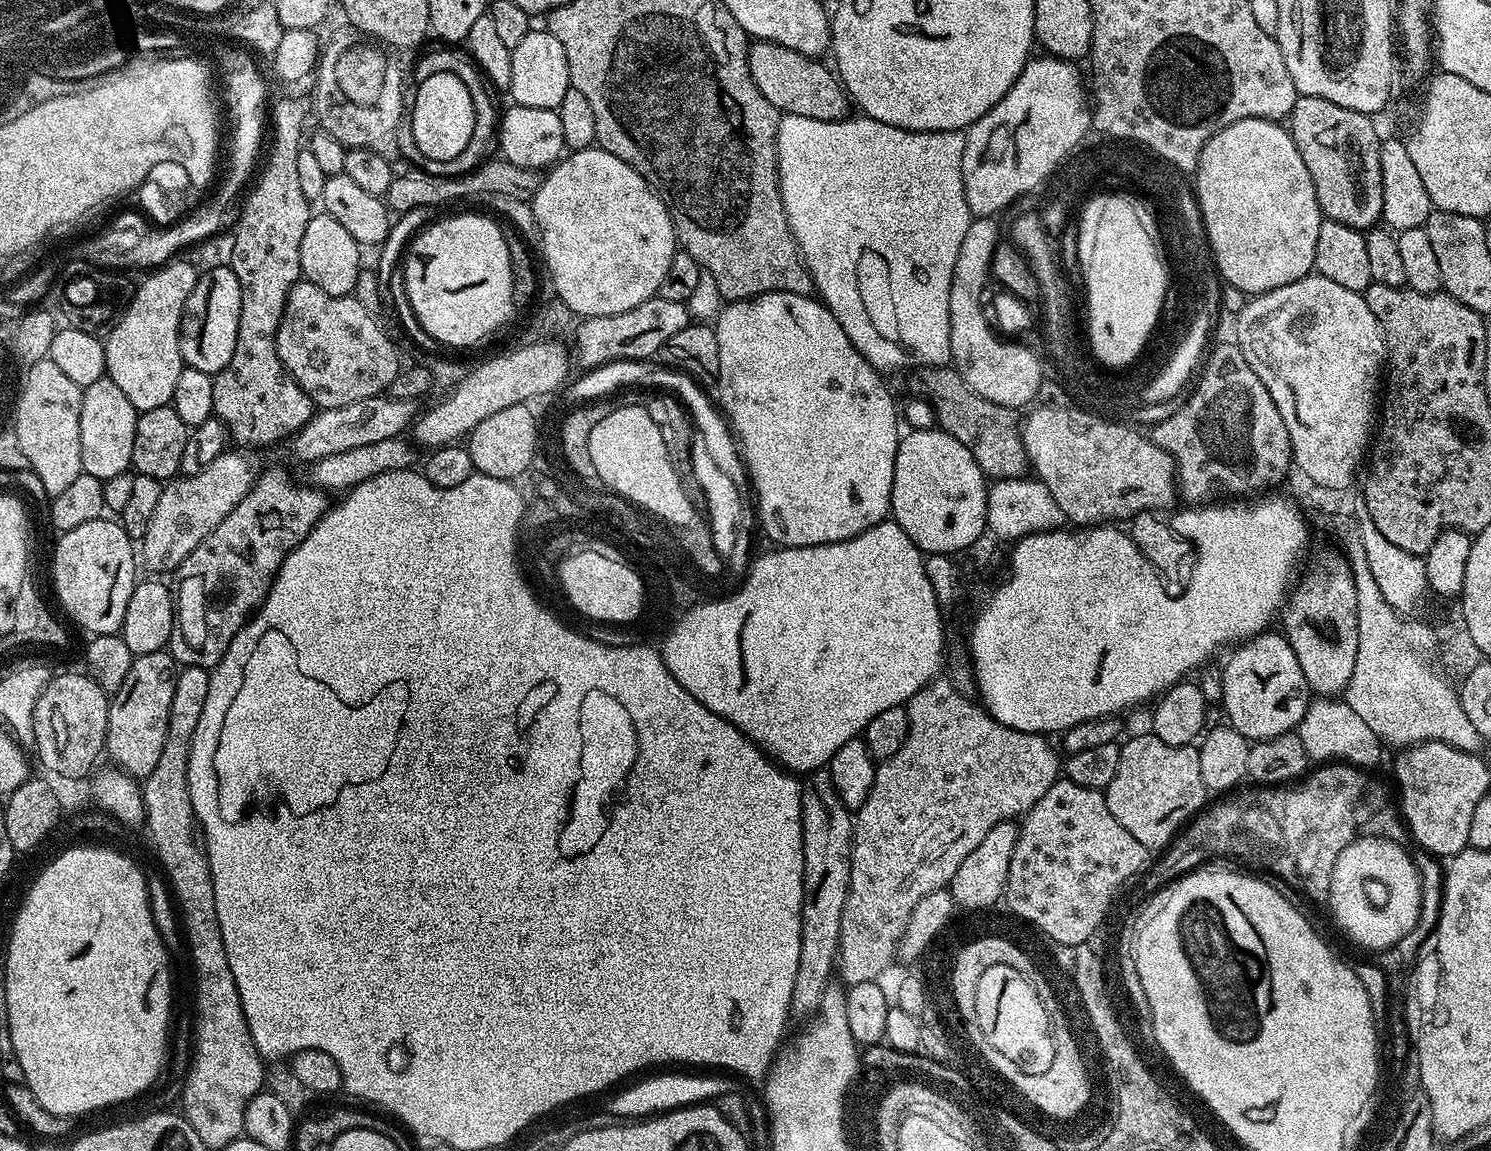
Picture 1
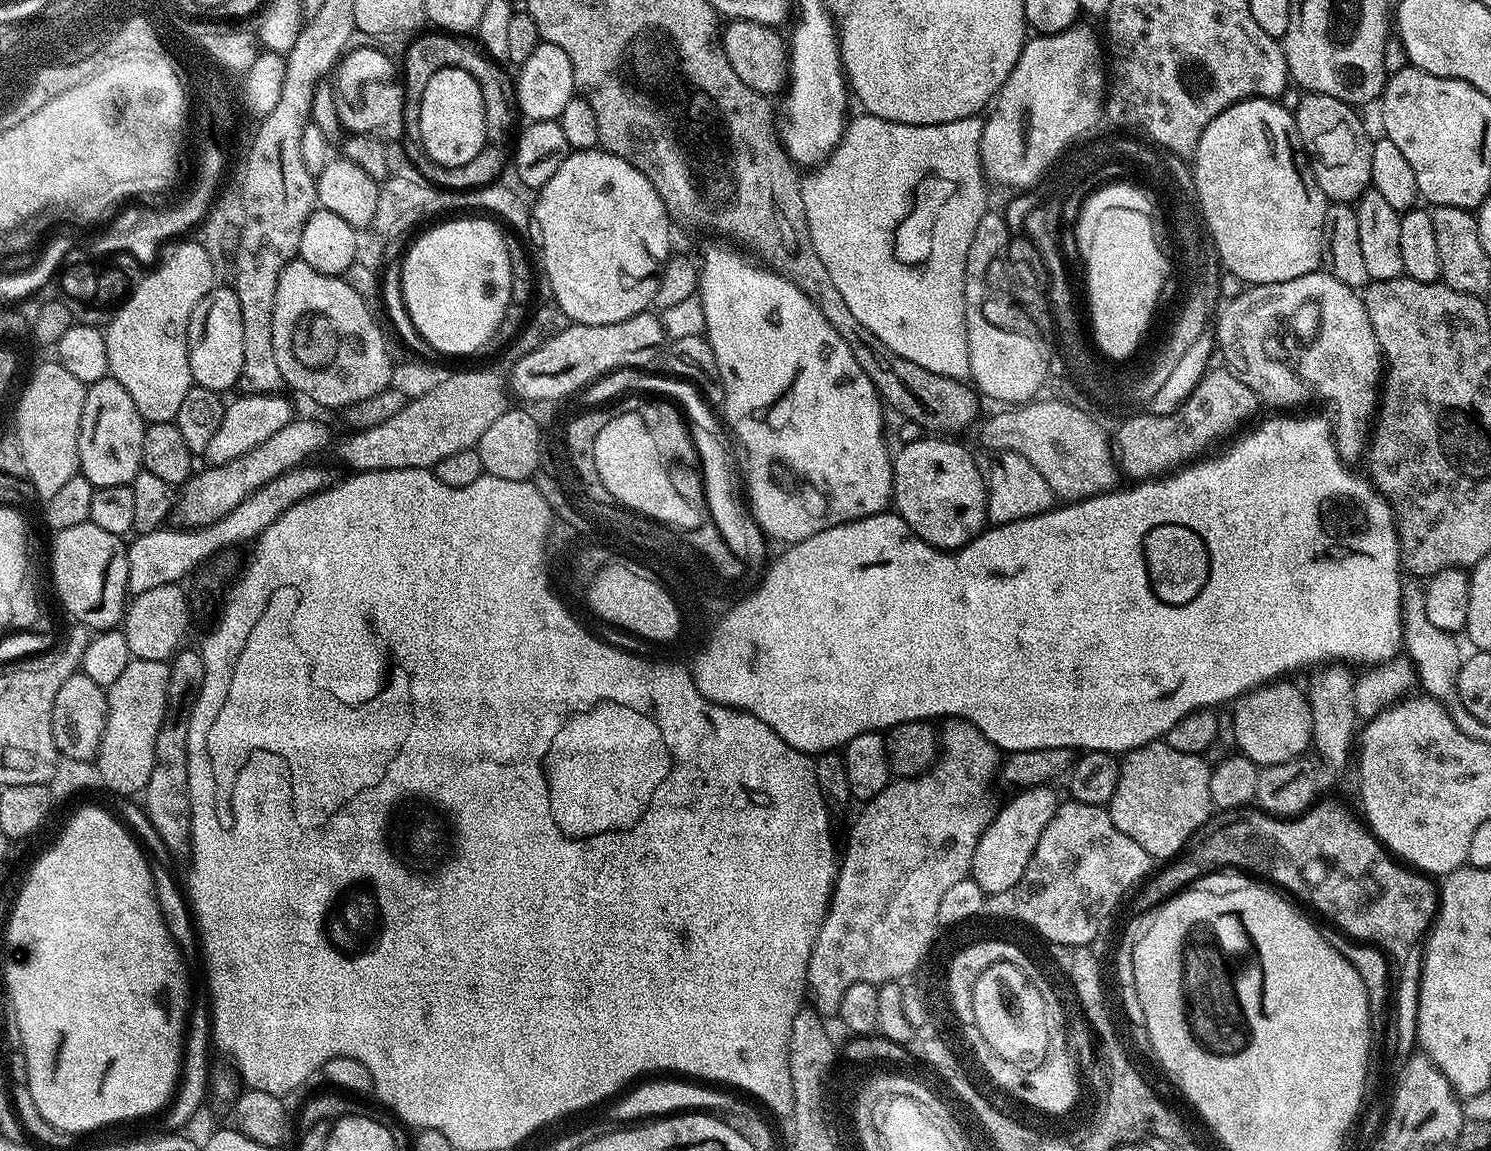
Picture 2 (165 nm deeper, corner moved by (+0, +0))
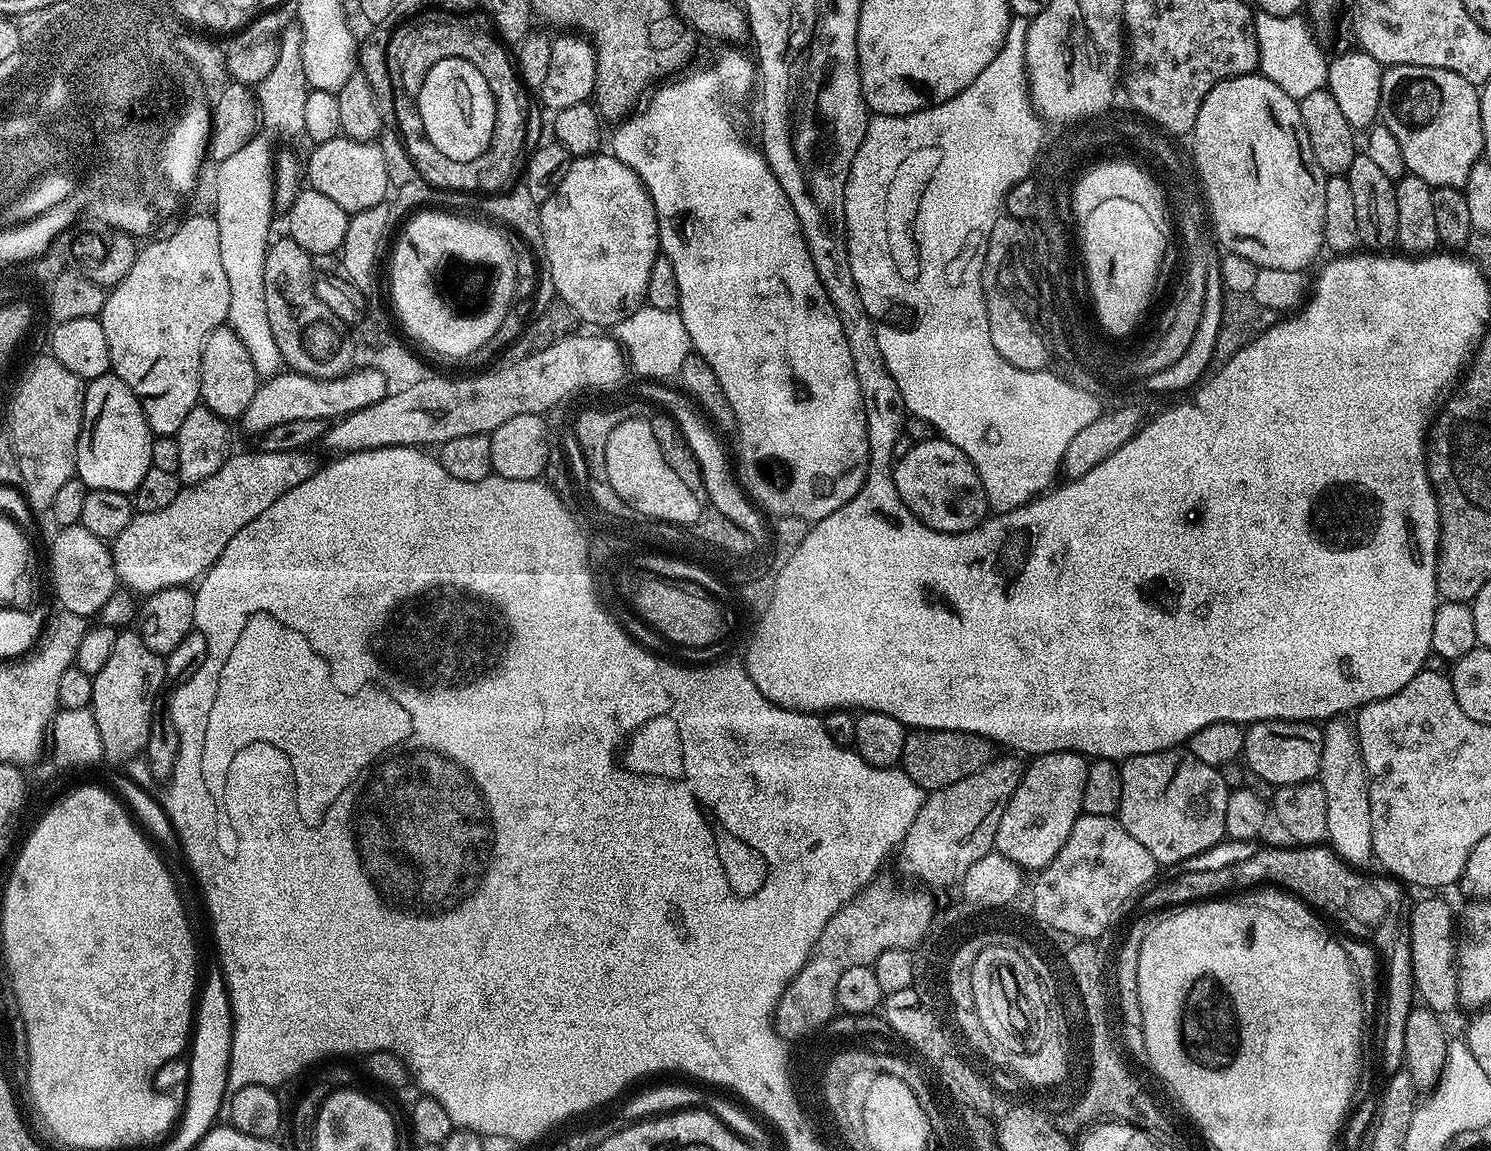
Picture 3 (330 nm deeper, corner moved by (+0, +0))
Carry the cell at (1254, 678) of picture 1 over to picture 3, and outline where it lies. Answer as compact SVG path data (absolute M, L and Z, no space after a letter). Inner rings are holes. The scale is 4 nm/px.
M1273 720L1247 725L1244 734L1243 763L1247 771L1271 786L1301 784L1319 777L1324 733L1312 722Z

